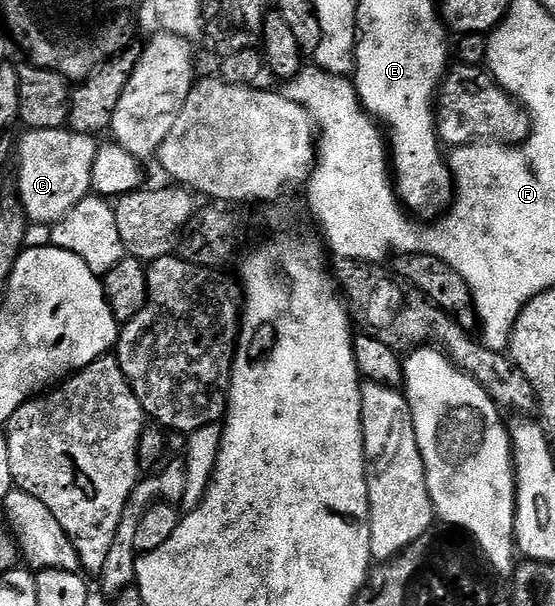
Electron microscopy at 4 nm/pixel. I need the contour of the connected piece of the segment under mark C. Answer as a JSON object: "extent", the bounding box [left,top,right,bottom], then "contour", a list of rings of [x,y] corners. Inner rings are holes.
{"extent":[16,129,99,224],"contour":[[[69,129],[27,130],[25,134],[16,143],[16,198],[26,210],[27,220],[31,224],[59,223],[78,202],[91,194],[99,140],[96,141],[94,135],[76,133]]]}

